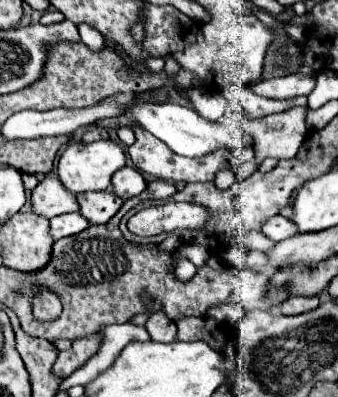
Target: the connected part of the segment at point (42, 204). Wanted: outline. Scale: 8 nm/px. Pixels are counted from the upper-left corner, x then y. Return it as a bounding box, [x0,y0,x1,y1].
[31,176,79,218]

